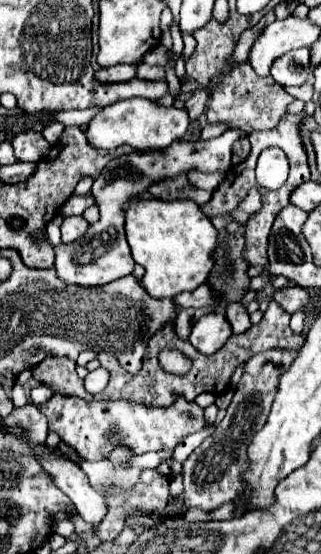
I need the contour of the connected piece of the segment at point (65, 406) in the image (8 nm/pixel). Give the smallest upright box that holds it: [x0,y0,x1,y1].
[39,393,211,461]

